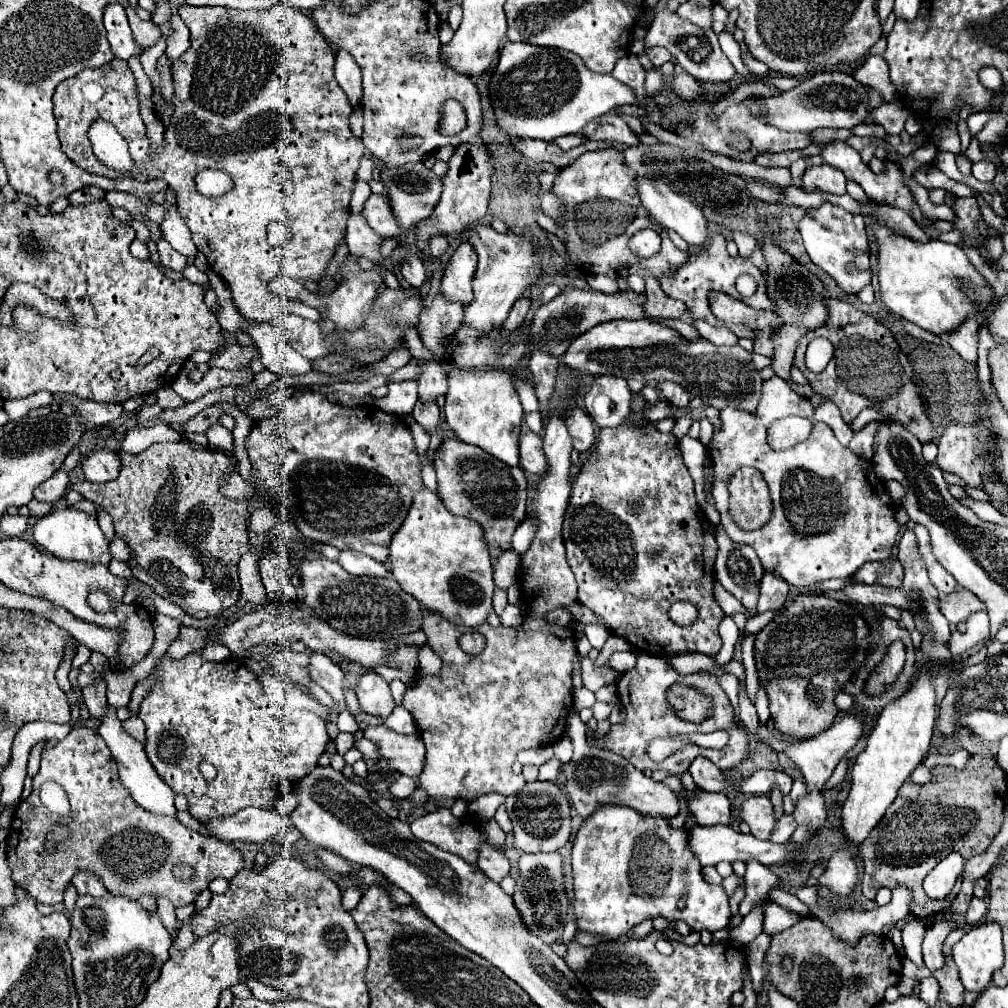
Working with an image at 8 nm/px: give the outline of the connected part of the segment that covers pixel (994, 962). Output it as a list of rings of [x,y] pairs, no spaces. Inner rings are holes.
[[[978,924],[952,946],[952,958],[968,992],[984,992],[992,974],[1004,964],[1002,932],[998,924]]]

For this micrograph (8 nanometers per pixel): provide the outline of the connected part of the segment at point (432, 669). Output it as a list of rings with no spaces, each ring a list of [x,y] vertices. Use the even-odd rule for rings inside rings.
[[[428,645],[420,647],[418,660],[421,672],[432,676],[438,676],[440,674],[442,661]]]

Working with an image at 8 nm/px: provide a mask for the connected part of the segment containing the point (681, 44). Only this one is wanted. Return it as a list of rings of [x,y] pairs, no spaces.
[[[662,2],[656,4],[656,18],[654,18],[652,26],[648,28],[646,48],[648,46],[666,46],[672,52],[672,56],[680,62],[680,66],[690,76],[694,76],[698,82],[728,82],[736,74],[734,66],[730,64],[730,60],[718,46],[718,38],[716,38],[714,30],[702,30],[686,20],[680,20]]]

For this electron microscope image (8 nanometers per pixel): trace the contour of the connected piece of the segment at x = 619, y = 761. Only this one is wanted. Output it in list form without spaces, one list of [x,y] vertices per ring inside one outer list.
[[[572,708],[566,720],[566,734],[574,744],[574,758],[564,766],[568,776],[566,794],[582,818],[588,818],[602,804],[624,804],[646,816],[672,818],[678,814],[678,798],[668,786],[654,782],[612,750],[602,750],[586,742],[586,724],[580,720],[576,708]]]

